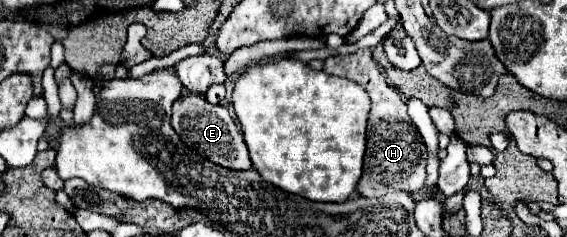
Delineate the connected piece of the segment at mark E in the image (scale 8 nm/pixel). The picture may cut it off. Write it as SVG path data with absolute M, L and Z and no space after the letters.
M183 95L173 103L173 115L171 115L171 125L177 131L177 135L181 137L181 141L195 149L197 153L201 153L205 159L227 167L227 169L235 169L235 171L247 171L251 169L251 157L243 139L243 133L237 125L237 121L231 117L229 109L223 105L213 105L209 103L203 95Z

